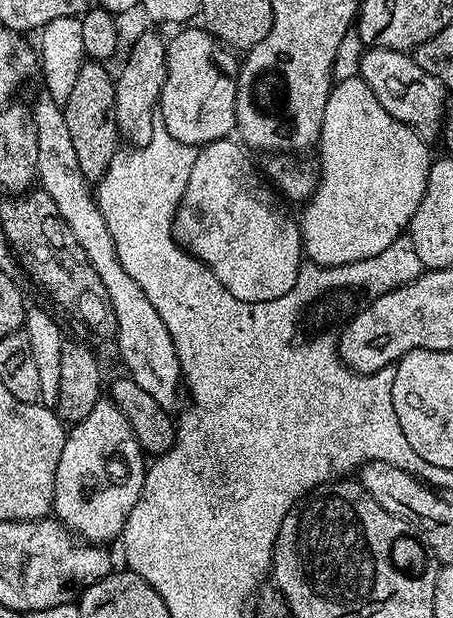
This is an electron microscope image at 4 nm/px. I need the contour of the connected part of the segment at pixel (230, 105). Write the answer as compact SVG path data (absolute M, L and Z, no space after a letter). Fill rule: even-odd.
M183 27L178 30L175 38L167 41L167 74L165 87L159 93L157 106L158 116L163 118L165 127L173 139L186 145L202 147L230 138L235 128L235 76L237 61L224 46L216 41L212 33L202 27Z

